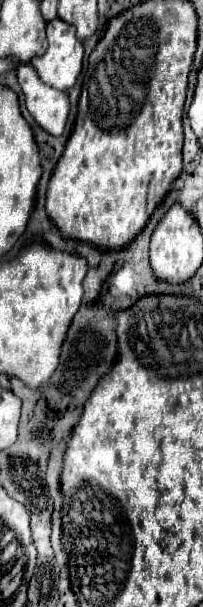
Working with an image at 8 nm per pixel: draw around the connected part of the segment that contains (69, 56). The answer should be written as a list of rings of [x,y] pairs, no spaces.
[[[58,17],[48,21],[46,35],[50,43],[48,51],[40,57],[34,57],[32,67],[46,85],[68,91],[74,87],[82,71],[84,59],[82,41],[78,41],[74,27],[66,25]]]

